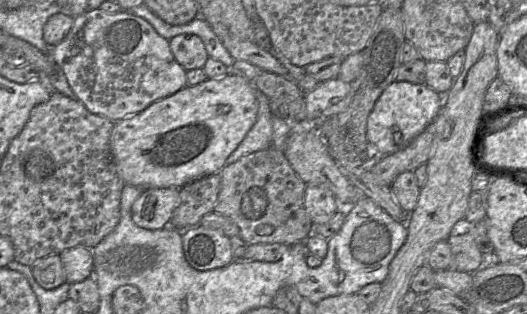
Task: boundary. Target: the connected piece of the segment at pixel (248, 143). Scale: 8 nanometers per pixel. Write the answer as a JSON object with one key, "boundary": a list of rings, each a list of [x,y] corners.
{"boundary":[[[256,89],[258,101],[257,119],[248,131],[238,147],[228,156],[226,164],[229,165],[242,156],[252,152],[264,150],[272,146],[272,113],[269,106],[269,98]]]}

